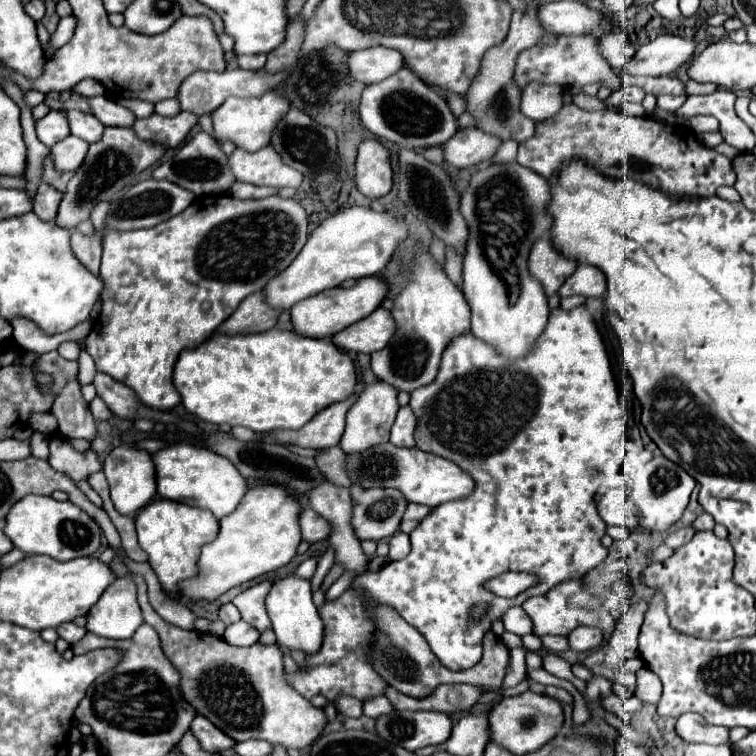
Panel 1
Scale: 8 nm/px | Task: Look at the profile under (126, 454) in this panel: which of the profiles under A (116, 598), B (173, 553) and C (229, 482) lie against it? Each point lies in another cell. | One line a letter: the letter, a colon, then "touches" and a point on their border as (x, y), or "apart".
A: apart
B: touches (144, 505)
C: touches (154, 474)

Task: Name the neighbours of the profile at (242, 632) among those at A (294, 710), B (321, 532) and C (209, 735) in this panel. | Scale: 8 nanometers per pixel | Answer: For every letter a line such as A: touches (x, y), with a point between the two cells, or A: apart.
A: touches (236, 645)
B: apart
C: apart

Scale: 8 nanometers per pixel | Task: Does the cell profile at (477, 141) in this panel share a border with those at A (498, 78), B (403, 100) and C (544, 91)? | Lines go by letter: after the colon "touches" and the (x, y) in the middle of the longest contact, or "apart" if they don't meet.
A: touches (488, 132)
B: touches (449, 138)
C: apart

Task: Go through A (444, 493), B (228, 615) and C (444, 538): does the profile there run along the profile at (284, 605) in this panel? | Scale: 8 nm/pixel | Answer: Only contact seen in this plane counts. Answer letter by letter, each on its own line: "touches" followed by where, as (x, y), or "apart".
A: apart
B: apart
C: touches (323, 633)

